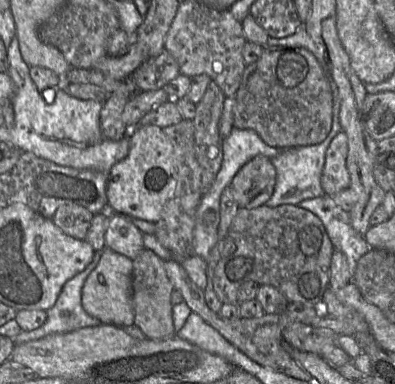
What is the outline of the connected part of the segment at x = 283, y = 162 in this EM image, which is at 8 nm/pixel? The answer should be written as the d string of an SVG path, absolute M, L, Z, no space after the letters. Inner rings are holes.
M329 80L333 93L333 130L320 143L297 146L282 149L276 156L270 158L276 169L276 182L274 192L271 198L265 203L269 207L275 207L283 204L298 205L301 201L316 197L322 197L324 191L321 186L321 174L325 163L326 151L332 139L342 131L339 121L338 111L338 92L336 85Z

